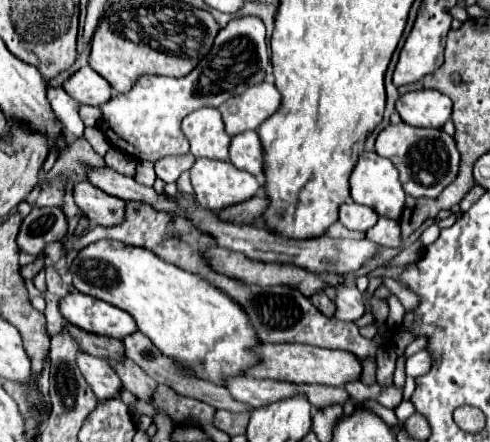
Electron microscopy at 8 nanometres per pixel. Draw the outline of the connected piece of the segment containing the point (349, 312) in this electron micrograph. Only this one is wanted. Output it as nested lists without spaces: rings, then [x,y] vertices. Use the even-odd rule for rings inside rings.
[[[344,285],[336,289],[336,319],[340,321],[356,321],[364,315],[366,307],[356,285]]]

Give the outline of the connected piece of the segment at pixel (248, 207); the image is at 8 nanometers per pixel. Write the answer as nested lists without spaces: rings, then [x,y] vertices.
[[[252,197],[240,205],[232,205],[222,209],[218,215],[224,221],[234,221],[234,223],[250,223],[254,217],[262,215],[262,211],[268,207],[268,199],[266,197]]]

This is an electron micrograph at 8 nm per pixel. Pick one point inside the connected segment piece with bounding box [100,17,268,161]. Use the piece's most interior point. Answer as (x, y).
(145, 122)

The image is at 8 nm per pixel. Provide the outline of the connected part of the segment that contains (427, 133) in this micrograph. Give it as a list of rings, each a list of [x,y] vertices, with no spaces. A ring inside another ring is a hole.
[[[406,123],[388,125],[376,137],[376,153],[394,163],[406,195],[412,197],[438,197],[458,175],[458,149],[442,129],[418,129]]]

